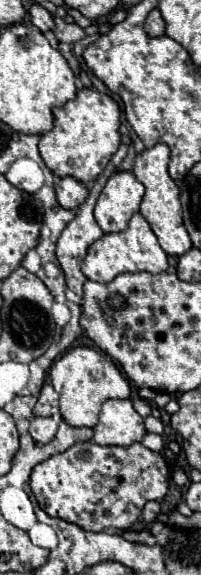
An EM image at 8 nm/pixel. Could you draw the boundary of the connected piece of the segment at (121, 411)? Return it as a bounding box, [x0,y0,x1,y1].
[94,400,146,446]

